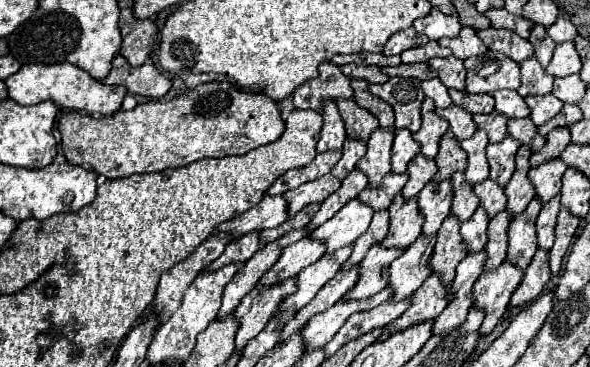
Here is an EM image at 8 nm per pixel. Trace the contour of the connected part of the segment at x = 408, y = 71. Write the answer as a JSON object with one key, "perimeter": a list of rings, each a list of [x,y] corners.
{"perimeter":[[[413,63],[413,65],[397,65],[397,67],[383,67],[383,73],[389,77],[415,77],[415,79],[433,79],[437,73],[429,69],[427,63]]]}

